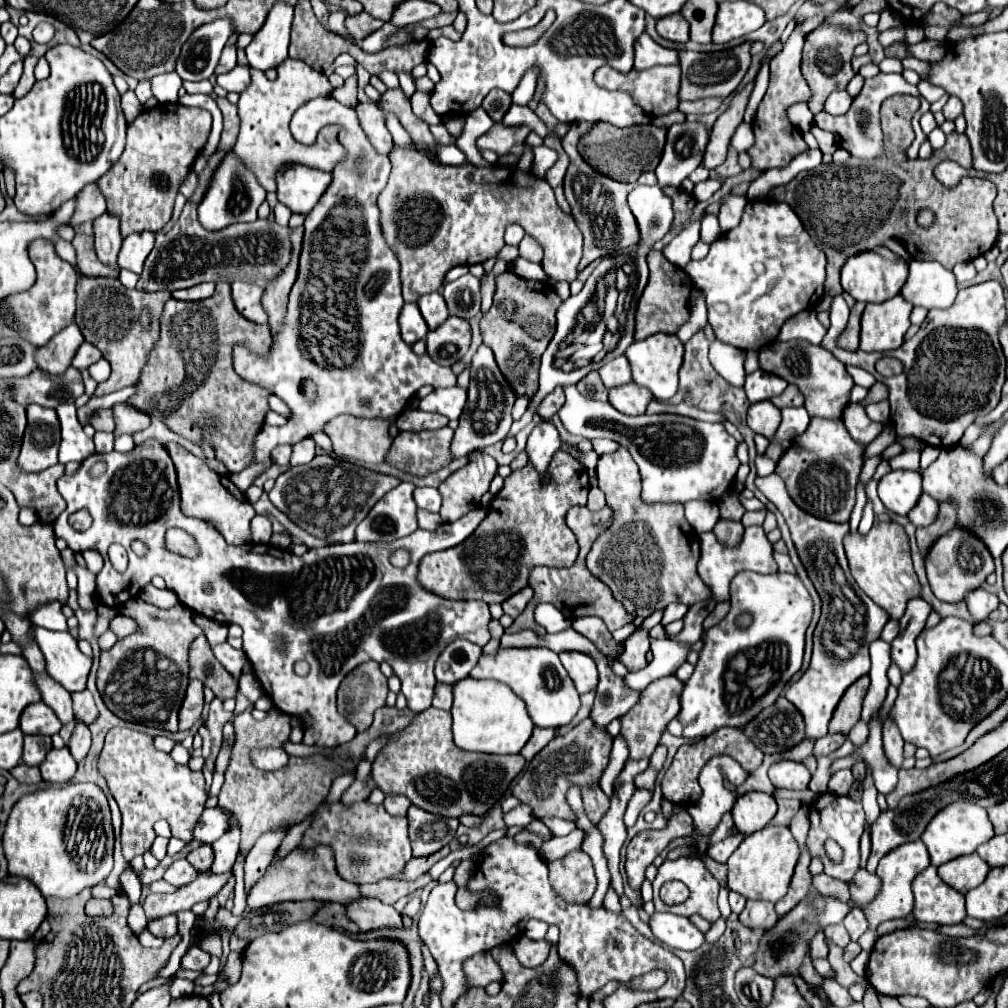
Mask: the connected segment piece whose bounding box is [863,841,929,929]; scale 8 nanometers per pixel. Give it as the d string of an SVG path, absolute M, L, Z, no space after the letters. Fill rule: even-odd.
M913 841L909 845L899 845L897 849L893 849L889 853L889 857L883 857L879 861L879 867L877 867L877 875L881 877L883 881L883 887L881 887L881 893L867 905L865 915L869 919L869 925L871 929L875 929L881 921L887 921L887 919L899 919L899 917L909 917L911 909L913 909L913 891L911 891L911 883L915 879L915 875L919 871L923 871L925 867L929 865L929 855L927 855L927 849L921 841Z

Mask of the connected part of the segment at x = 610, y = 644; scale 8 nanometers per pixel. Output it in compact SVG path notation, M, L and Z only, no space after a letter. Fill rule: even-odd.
M579 617L573 621L573 629L591 639L605 655L613 655L615 659L619 659L619 655L623 653L623 645L613 639L599 617Z

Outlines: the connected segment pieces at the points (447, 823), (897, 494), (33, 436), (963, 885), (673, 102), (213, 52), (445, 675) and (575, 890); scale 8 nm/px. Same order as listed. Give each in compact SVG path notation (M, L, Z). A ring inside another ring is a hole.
M415 805L409 807L407 821L409 821L409 839L413 845L413 857L427 857L439 851L455 837L455 831L459 827L457 819L433 815Z
M891 471L879 479L879 499L883 505L897 513L907 515L921 495L919 471Z
M29 405L27 427L29 435L23 439L17 467L25 473L39 473L57 463L57 449L61 435L55 409Z
M977 853L957 857L939 867L939 877L959 893L967 893L973 887L979 887L989 873L989 865L977 857Z
M603 65L601 69L595 71L595 81L597 81L599 87L610 91L629 91L633 95L633 99L643 107L643 111L649 113L649 117L655 117L655 115L665 115L665 113L677 109L677 105L679 105L679 97L677 97L679 73L681 73L679 65L667 65L667 67L657 65L657 67L645 69L645 71L631 69L627 75L609 65Z
M217 19L197 27L185 41L177 59L177 75L185 81L209 79L227 39L235 33L233 19Z
M455 639L445 647L435 663L435 677L441 683L457 683L469 675L481 657L481 647L465 639Z
M571 851L569 855L565 855L565 859L551 861L549 863L549 881L555 889L555 893L569 903L587 903L591 899L591 895L595 893L595 885L597 885L591 859L583 851Z

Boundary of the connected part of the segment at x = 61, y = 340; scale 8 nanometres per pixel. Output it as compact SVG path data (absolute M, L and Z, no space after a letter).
M73 321L61 333L57 333L49 345L37 349L37 365L47 373L65 373L65 369L71 367L71 361L81 343L81 329Z

